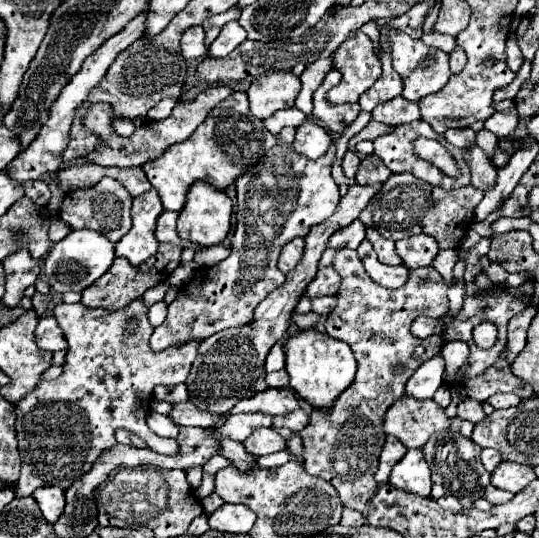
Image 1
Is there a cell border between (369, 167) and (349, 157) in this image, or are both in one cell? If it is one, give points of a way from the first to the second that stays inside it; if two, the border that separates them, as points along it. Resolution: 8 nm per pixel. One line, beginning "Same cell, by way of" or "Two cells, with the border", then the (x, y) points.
Two cells, with the border (354, 180), (356, 172), (358, 171), (358, 166), (360, 165), (362, 158)

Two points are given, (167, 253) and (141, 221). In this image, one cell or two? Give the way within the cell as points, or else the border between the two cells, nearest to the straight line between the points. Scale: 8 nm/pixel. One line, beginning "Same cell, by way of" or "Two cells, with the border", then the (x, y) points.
Two cells, with the border (115, 257), (126, 258), (126, 260), (130, 262), (132, 266), (139, 266), (140, 264), (143, 264), (148, 258), (151, 258), (158, 251), (159, 243)

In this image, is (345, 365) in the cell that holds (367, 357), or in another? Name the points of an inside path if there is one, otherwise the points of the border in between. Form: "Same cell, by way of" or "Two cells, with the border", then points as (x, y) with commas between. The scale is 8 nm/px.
Two cells, with the border (334, 403), (334, 400), (344, 390), (347, 390), (348, 386), (354, 381), (357, 372), (357, 360), (347, 342), (338, 340), (326, 332)

